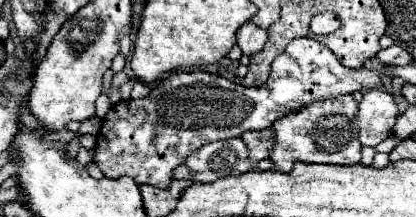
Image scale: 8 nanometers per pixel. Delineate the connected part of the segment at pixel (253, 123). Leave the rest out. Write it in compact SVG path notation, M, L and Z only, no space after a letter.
M295 38L285 52L275 58L269 80L259 88L247 88L201 70L173 72L153 88L151 96L115 104L103 120L93 160L107 178L129 176L139 186L149 184L165 190L173 180L173 170L185 164L189 154L209 142L239 138L249 130L271 128L283 114L301 110L315 100L353 94L355 90L367 92L381 84L381 72L345 68L321 42Z

